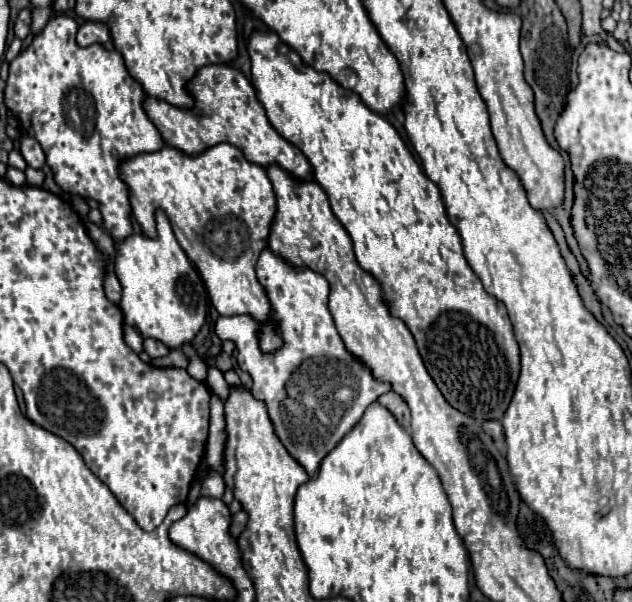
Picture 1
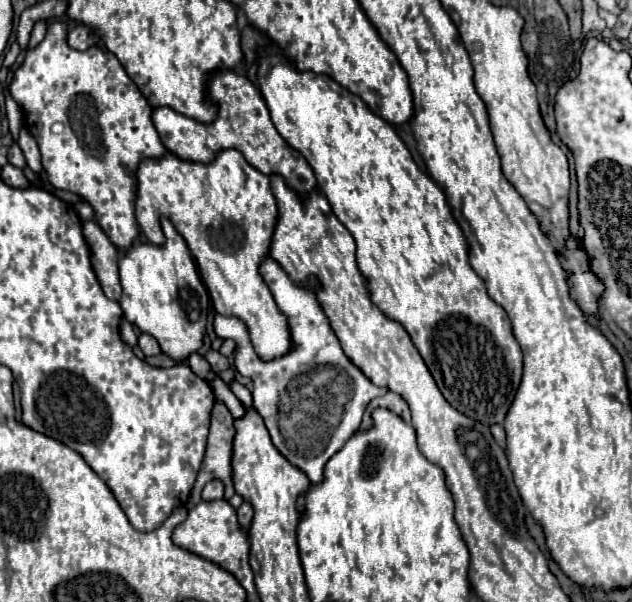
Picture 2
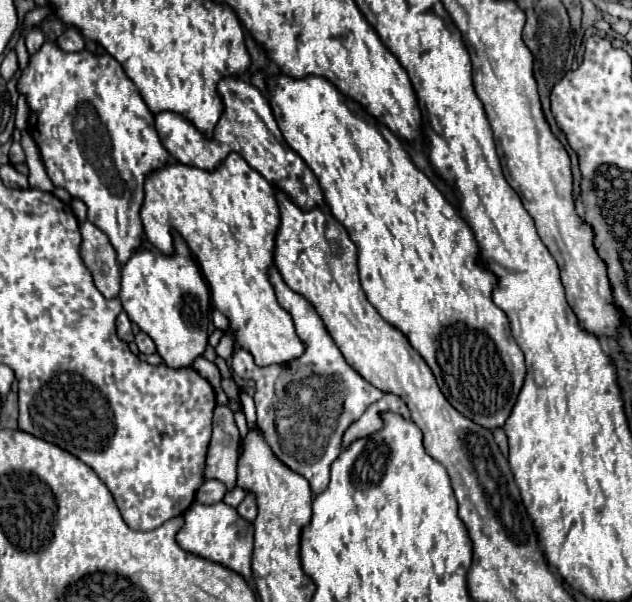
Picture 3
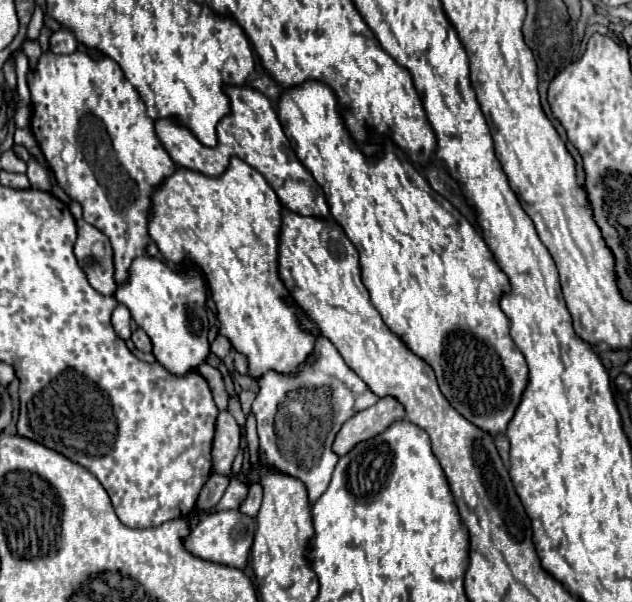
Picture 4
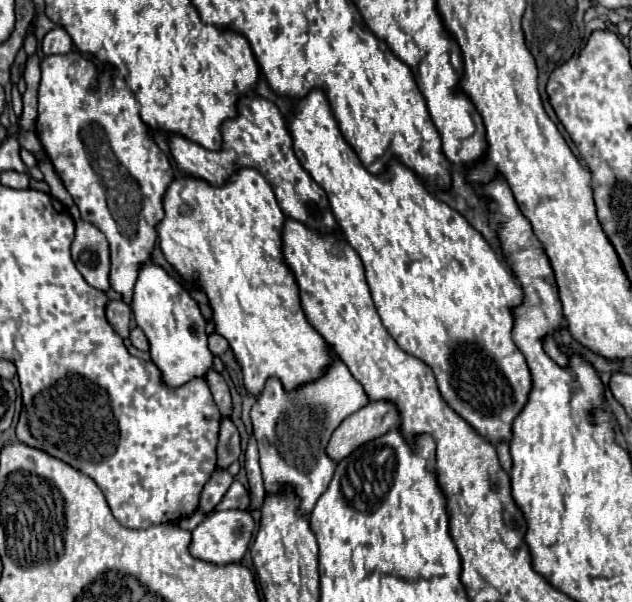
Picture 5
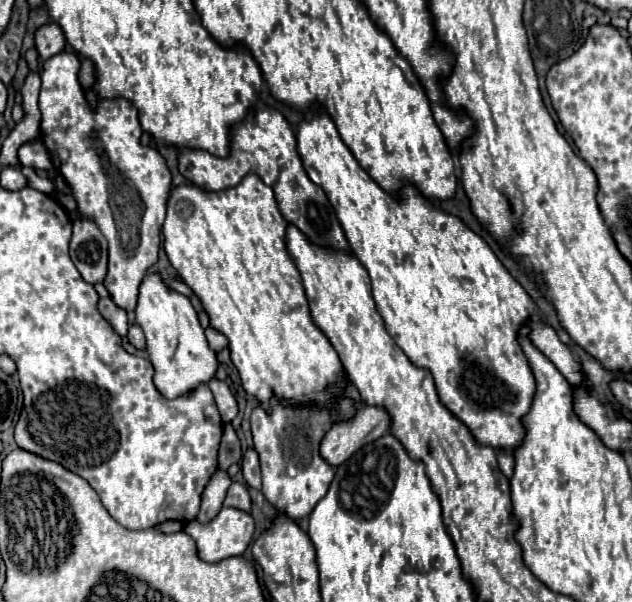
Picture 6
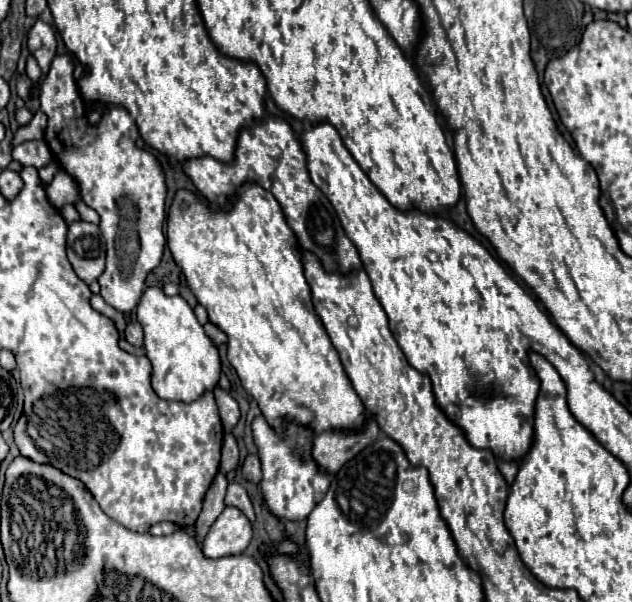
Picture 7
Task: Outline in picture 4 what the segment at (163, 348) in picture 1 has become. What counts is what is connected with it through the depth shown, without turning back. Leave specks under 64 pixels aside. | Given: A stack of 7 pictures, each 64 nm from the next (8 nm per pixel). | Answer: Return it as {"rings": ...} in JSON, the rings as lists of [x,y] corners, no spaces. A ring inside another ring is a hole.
{"rings":[[[136,330],[134,334],[132,334],[132,342],[134,342],[134,346],[138,348],[138,350],[142,350],[142,352],[152,352],[152,342],[150,342],[150,338],[148,338],[148,334],[144,332],[144,330]]]}

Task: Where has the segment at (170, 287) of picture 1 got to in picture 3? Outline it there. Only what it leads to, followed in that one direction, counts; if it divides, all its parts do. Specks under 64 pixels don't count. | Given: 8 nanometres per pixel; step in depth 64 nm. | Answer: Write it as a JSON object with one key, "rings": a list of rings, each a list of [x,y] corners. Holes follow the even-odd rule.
{"rings":[[[170,230],[174,238],[174,252],[162,254],[158,250],[136,250],[130,260],[122,266],[122,290],[120,290],[120,302],[124,312],[128,314],[130,322],[134,322],[142,332],[146,332],[158,348],[158,354],[164,358],[164,362],[170,368],[186,368],[198,358],[206,344],[208,344],[208,308],[210,308],[210,292],[208,286],[196,266],[196,262],[190,256],[190,250],[182,236],[176,230]]]}

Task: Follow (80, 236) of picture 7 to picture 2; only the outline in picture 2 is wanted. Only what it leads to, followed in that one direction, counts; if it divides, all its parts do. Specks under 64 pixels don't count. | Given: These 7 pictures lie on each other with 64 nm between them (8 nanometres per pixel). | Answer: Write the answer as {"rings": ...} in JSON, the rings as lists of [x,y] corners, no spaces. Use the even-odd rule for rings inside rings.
{"rings":[[[84,222],[84,236],[92,250],[92,266],[110,300],[120,300],[122,288],[118,280],[118,248],[110,242],[96,222]]]}

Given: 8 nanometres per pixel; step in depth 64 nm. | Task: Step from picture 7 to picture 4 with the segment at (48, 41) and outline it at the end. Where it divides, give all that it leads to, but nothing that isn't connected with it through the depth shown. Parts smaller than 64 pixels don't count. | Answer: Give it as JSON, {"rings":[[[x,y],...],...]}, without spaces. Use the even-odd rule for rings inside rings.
{"rings":[[[68,28],[54,32],[50,38],[50,50],[54,54],[72,54],[78,50],[78,46],[80,46],[80,42],[74,38],[74,34]]]}

